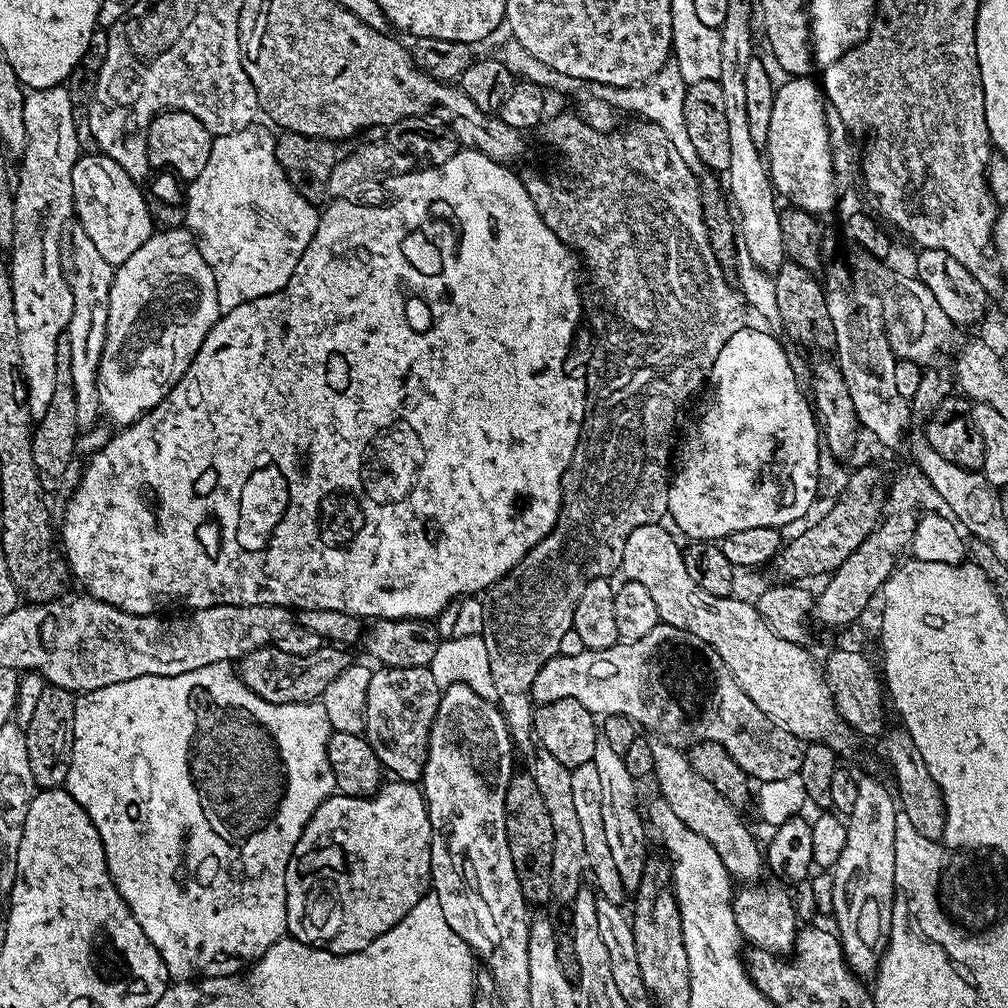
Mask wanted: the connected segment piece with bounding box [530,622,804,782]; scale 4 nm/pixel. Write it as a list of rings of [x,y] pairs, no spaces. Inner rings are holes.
[[[663,622],[656,624],[654,630],[646,634],[646,638],[617,642],[614,646],[597,652],[586,650],[573,656],[557,654],[550,657],[532,680],[530,695],[537,705],[558,702],[562,698],[574,698],[582,702],[586,710],[601,717],[639,717],[640,700],[644,700],[642,726],[643,729],[645,726],[650,730],[651,735],[681,750],[687,750],[699,743],[720,744],[730,754],[730,758],[738,762],[742,771],[756,782],[797,775],[804,761],[804,748],[800,737],[778,727],[769,716],[762,714],[762,710],[758,710],[758,706],[742,690],[740,683],[722,662],[718,650],[702,642],[702,638]],[[703,696],[708,699],[708,705],[704,708],[704,717],[696,719],[691,711],[696,706],[696,700],[702,699]]]

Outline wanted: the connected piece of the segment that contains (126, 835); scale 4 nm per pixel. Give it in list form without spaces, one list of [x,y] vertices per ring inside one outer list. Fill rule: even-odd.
[[[223,662],[221,664],[202,666],[184,674],[142,676],[140,678],[130,678],[124,682],[114,682],[108,686],[95,688],[92,692],[83,693],[77,699],[76,709],[74,710],[74,742],[72,743],[72,757],[70,758],[70,770],[68,771],[66,787],[70,795],[83,806],[88,812],[89,818],[94,822],[94,826],[104,842],[104,853],[108,858],[108,872],[111,873],[112,881],[115,882],[120,891],[120,897],[127,902],[128,907],[135,914],[136,921],[140,923],[146,936],[159,949],[168,967],[169,977],[176,982],[192,982],[197,978],[239,974],[255,964],[256,961],[261,960],[266,954],[266,950],[270,950],[270,946],[274,946],[274,942],[285,939],[288,931],[288,919],[286,918],[286,874],[288,873],[288,863],[292,857],[292,851],[298,842],[298,838],[304,833],[304,827],[310,822],[314,810],[318,810],[318,806],[322,806],[322,802],[337,791],[336,775],[332,769],[332,764],[328,761],[330,737],[333,735],[334,729],[323,703],[275,704],[266,698],[262,698],[258,693],[252,692],[241,677],[240,680],[236,677],[236,672],[232,668],[235,667],[231,663]]]

